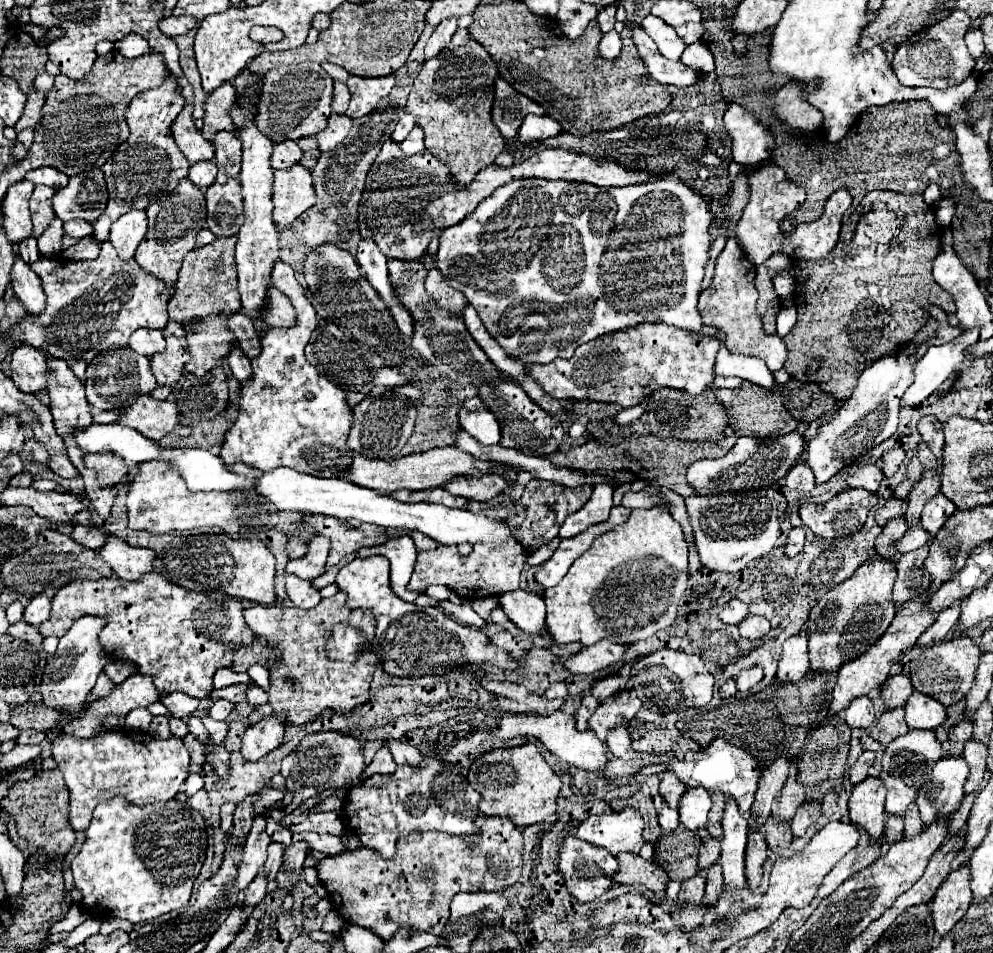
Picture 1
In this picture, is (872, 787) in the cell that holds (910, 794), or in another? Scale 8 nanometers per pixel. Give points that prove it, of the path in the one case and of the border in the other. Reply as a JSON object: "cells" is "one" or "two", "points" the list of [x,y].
{"cells":"two","points":[[875,773],[885,783],[885,786],[888,790],[884,807],[884,813],[886,813],[886,815]]}

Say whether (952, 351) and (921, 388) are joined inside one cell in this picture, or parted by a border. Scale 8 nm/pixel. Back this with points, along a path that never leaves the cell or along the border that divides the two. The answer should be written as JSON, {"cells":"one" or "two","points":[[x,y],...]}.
{"cells":"one","points":[[936,366]]}

